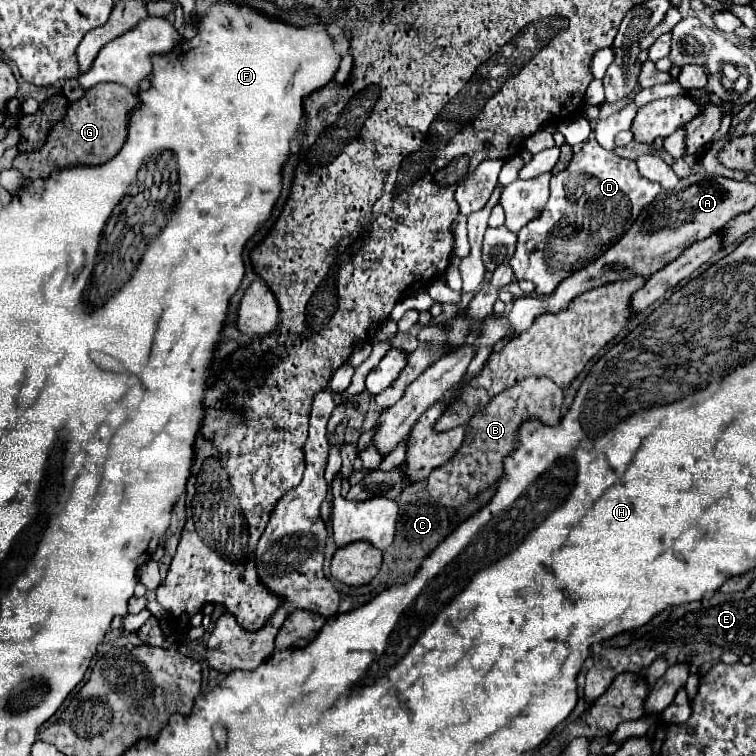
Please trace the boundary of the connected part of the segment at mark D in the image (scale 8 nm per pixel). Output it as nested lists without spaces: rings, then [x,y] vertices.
[[[590,139],[574,153],[570,165],[552,177],[550,189],[550,201],[540,217],[518,233],[518,247],[510,261],[516,279],[532,281],[538,295],[550,295],[562,279],[598,259],[628,231],[662,187],[642,177],[636,161],[622,159]]]

